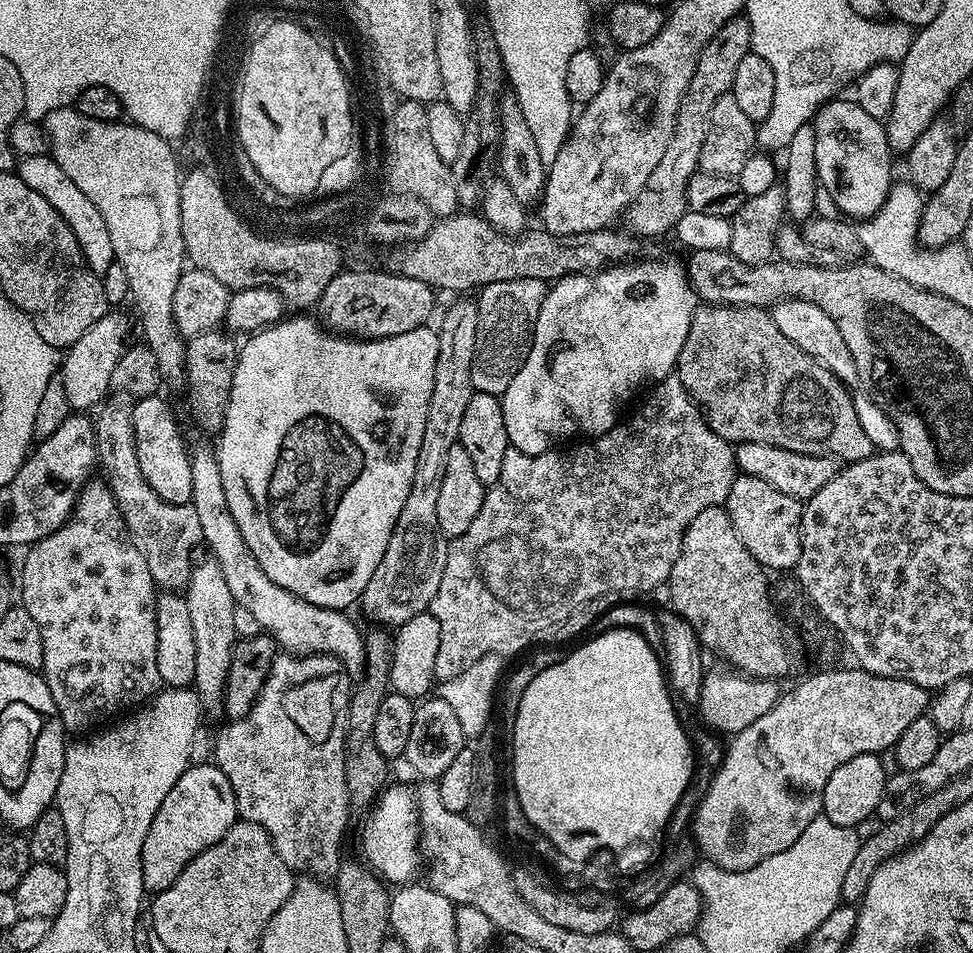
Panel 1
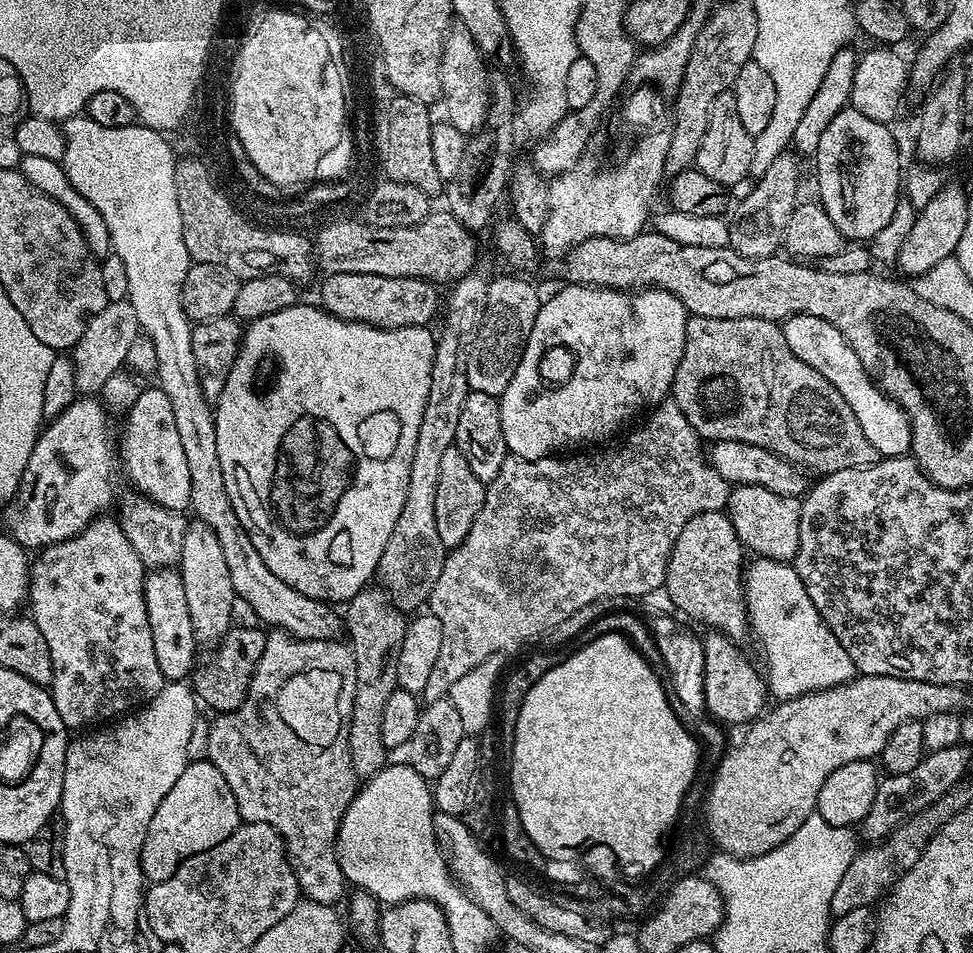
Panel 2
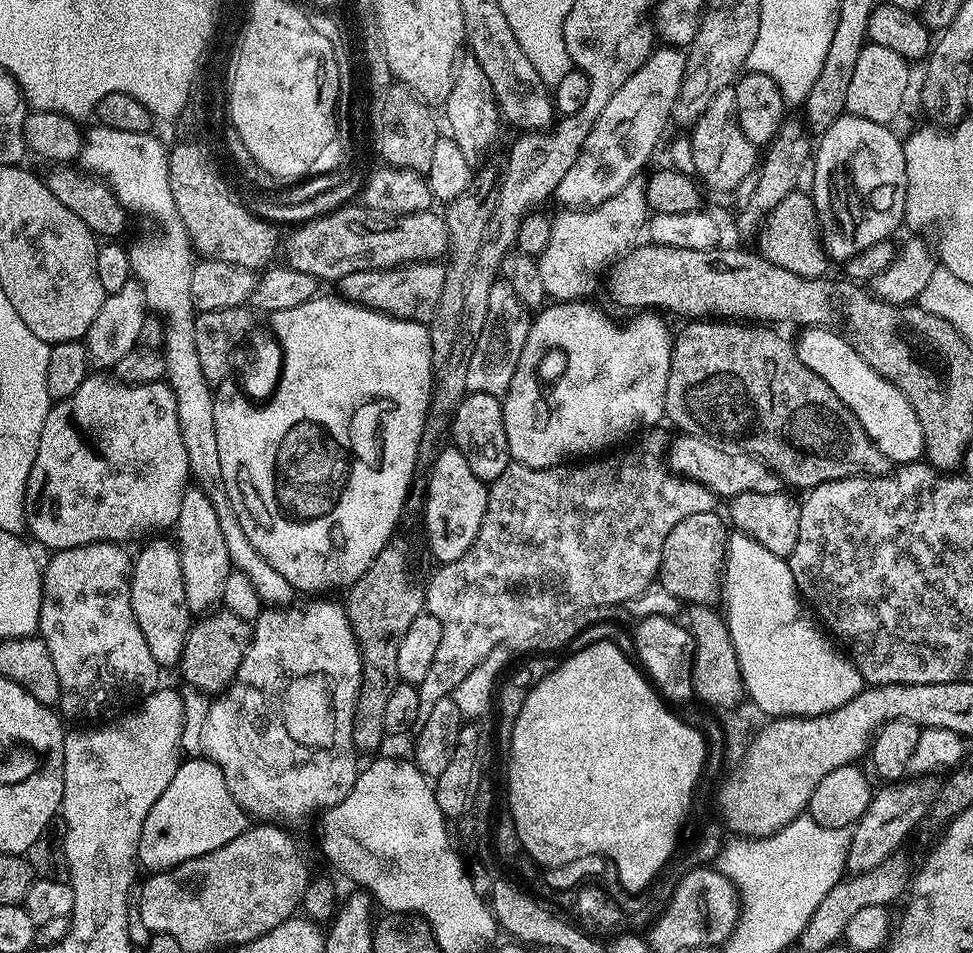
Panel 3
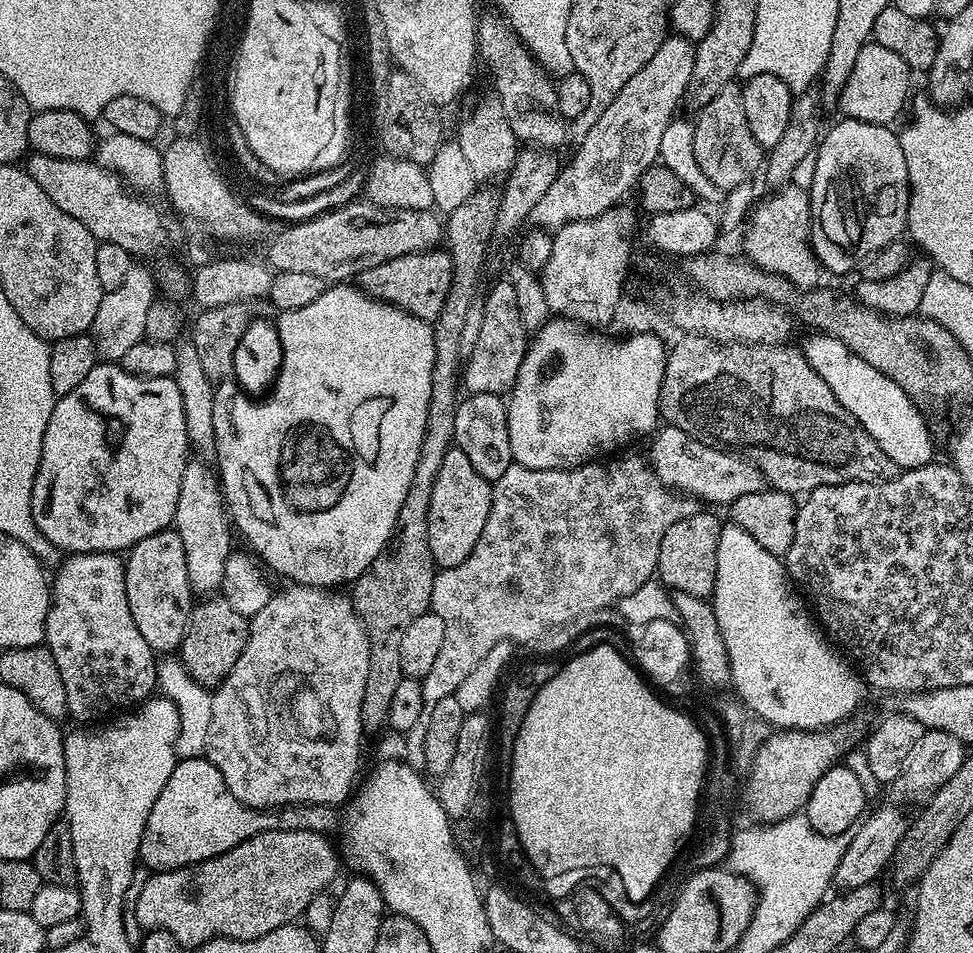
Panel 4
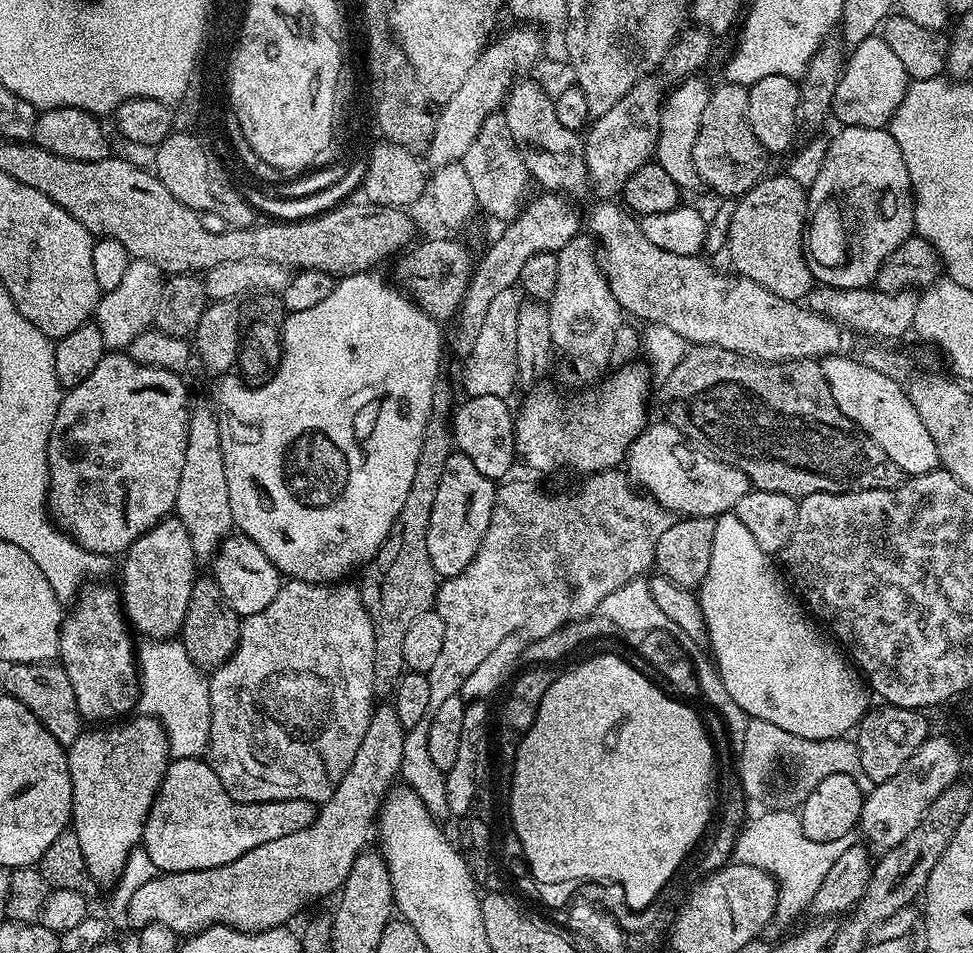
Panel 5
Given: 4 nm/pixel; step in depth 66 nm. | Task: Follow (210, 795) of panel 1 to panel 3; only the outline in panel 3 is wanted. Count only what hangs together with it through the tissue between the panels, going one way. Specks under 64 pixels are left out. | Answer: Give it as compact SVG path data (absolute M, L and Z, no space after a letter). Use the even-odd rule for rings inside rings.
M207 758L185 759L170 778L170 786L162 790L162 798L150 806L146 822L142 822L142 838L138 842L136 855L139 867L148 868L149 873L169 872L190 858L210 854L218 846L226 846L238 834L250 826L250 817L242 805L230 794L226 778L214 761Z

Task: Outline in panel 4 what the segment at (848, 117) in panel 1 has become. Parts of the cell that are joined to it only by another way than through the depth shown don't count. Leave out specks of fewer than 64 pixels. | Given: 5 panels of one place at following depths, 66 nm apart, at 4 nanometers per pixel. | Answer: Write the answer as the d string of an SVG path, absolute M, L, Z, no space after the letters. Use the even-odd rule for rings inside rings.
M840 118L832 129L823 133L814 153L816 165L812 168L812 214L818 232L833 244L832 249L819 249L818 259L825 269L832 272L848 272L856 264L856 256L867 258L879 248L893 244L905 235L908 226L908 194L910 173L906 170L906 158L902 154L900 137L891 127L883 124Z

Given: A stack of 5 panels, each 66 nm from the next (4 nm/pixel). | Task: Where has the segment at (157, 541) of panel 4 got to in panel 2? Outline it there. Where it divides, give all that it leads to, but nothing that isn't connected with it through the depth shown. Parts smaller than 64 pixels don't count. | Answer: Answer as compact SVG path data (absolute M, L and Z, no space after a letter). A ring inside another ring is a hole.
M153 567L144 578L144 602L146 618L150 620L150 638L154 638L154 658L158 658L158 670L162 670L165 681L187 681L198 658L198 641L194 622L190 622L186 590L182 590L179 571L175 567Z

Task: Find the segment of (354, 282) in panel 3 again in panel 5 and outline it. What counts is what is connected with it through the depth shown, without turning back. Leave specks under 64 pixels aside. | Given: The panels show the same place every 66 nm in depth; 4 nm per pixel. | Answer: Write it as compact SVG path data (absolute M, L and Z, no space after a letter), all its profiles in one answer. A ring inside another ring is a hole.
M424 240L418 244L400 258L399 287L432 320L451 321L459 313L460 304L472 281L474 256L472 258L471 250L460 240Z

